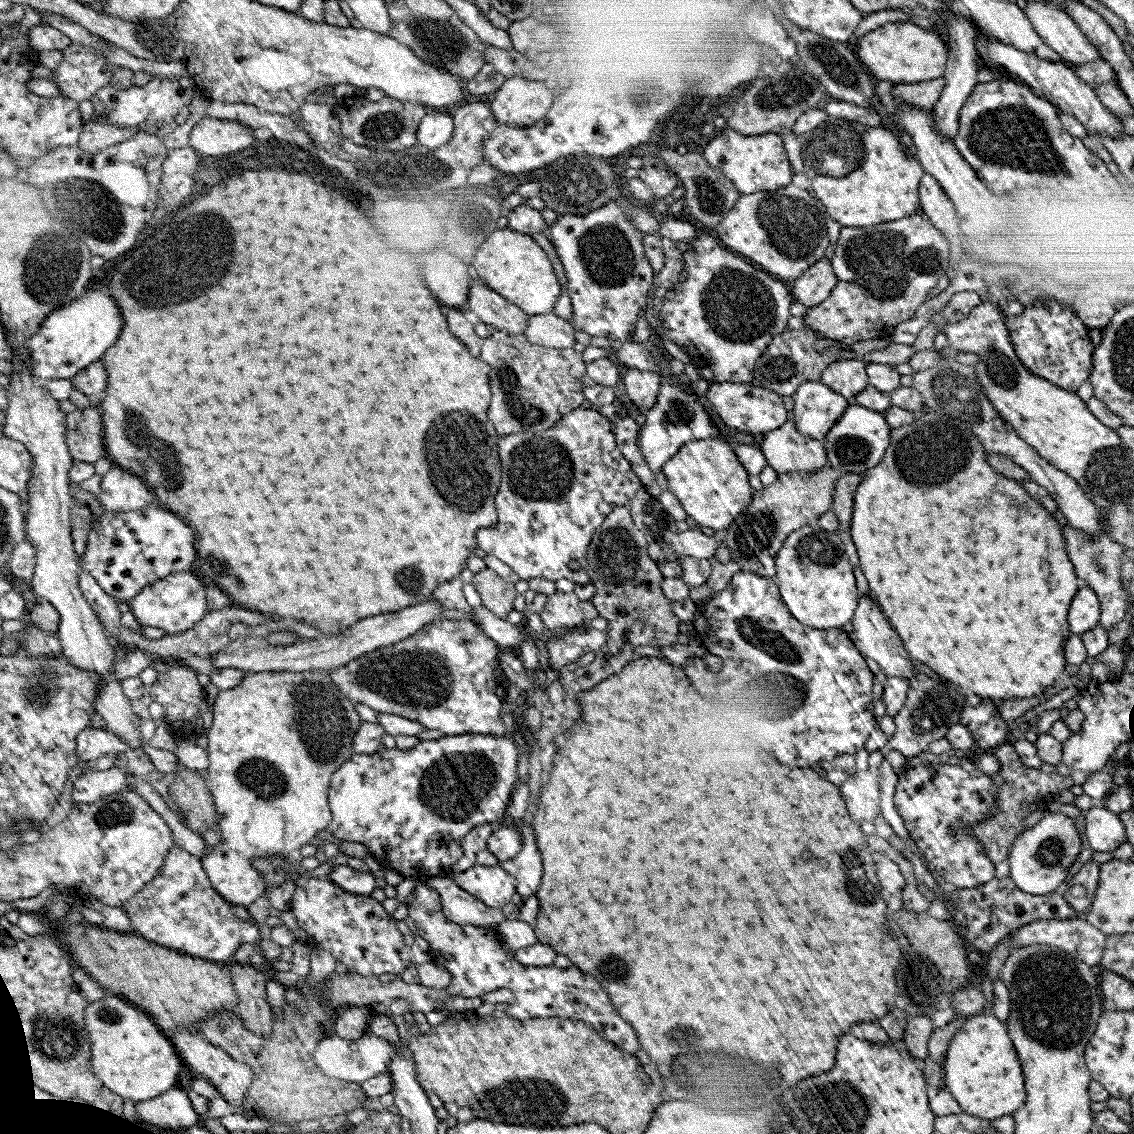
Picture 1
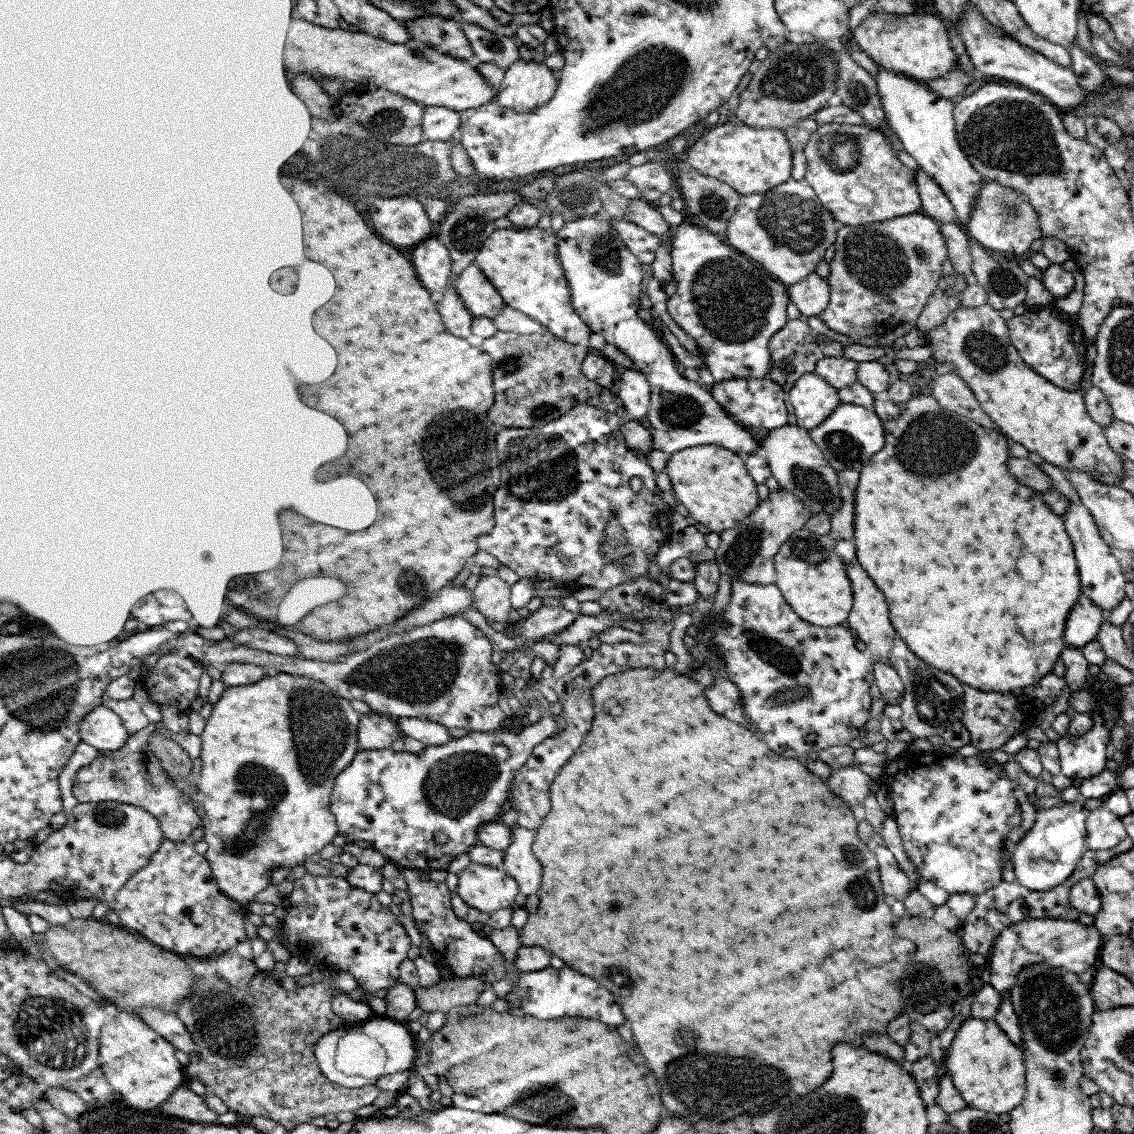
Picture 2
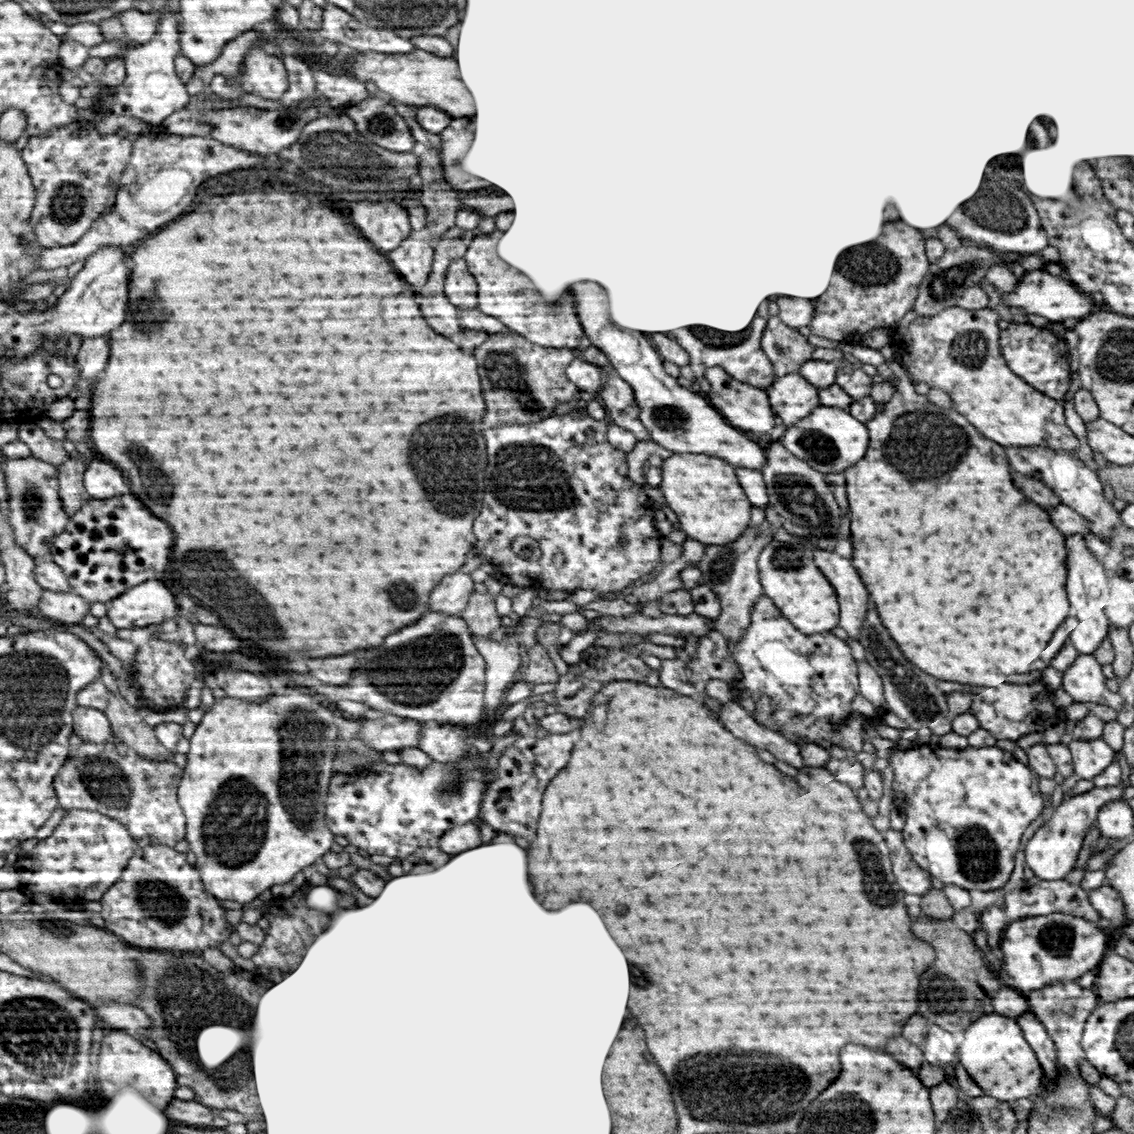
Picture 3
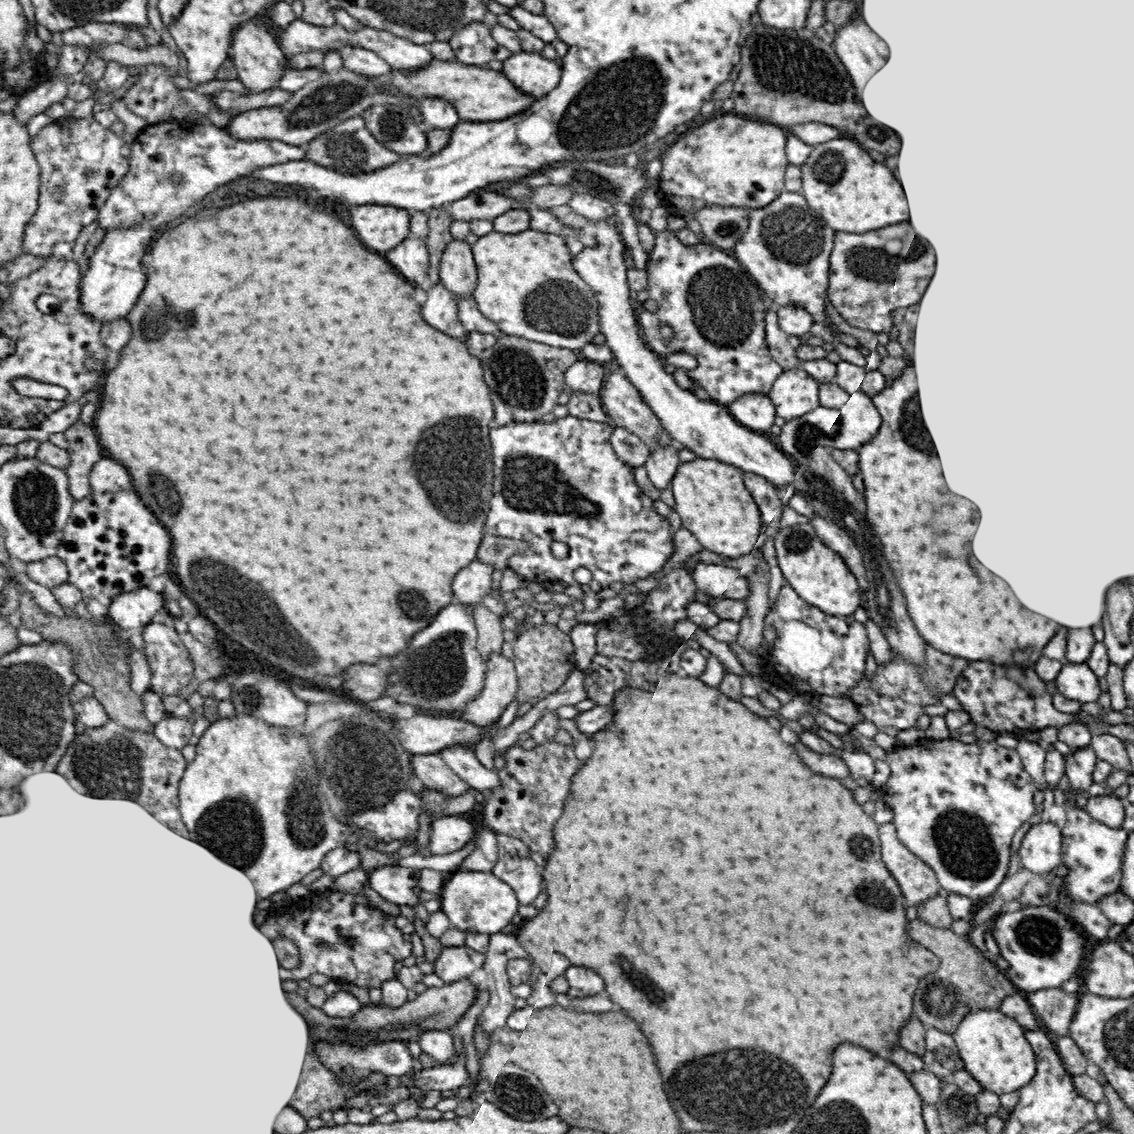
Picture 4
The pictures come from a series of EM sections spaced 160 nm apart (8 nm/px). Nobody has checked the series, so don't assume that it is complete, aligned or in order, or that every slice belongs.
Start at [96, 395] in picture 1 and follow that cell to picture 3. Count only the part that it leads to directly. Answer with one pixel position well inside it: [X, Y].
[92, 358]

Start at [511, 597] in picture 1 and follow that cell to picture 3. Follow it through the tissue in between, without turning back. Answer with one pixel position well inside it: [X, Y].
[481, 615]

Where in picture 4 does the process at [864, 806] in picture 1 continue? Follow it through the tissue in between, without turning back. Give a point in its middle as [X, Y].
[827, 764]

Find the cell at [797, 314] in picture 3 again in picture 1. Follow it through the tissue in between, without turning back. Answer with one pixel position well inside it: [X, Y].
[812, 287]

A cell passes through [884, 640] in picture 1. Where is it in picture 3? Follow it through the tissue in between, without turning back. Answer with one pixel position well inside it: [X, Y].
[849, 590]

